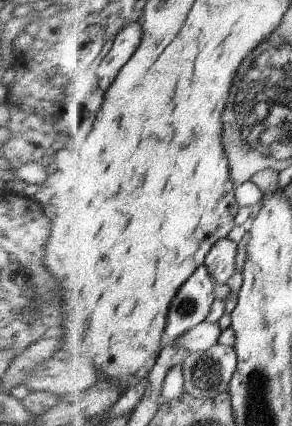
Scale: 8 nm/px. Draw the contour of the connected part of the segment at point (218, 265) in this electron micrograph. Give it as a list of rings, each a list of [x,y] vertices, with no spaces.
[[[228,237],[219,241],[211,250],[206,258],[206,265],[217,283],[227,284],[238,272],[237,254],[239,254],[239,243]]]

